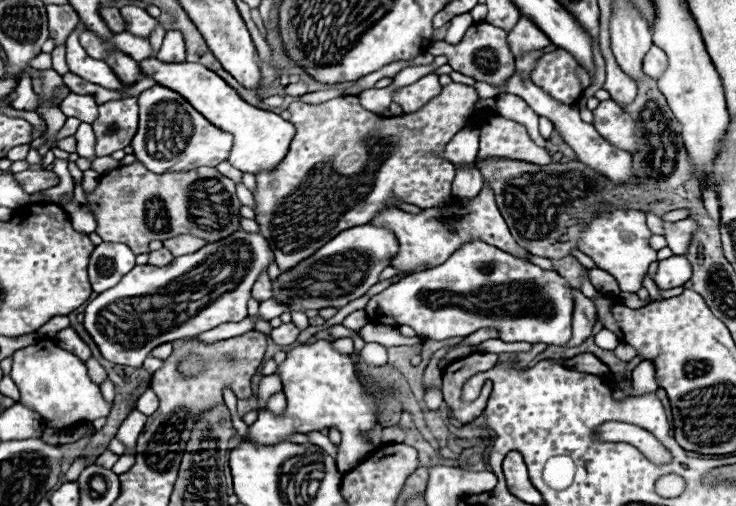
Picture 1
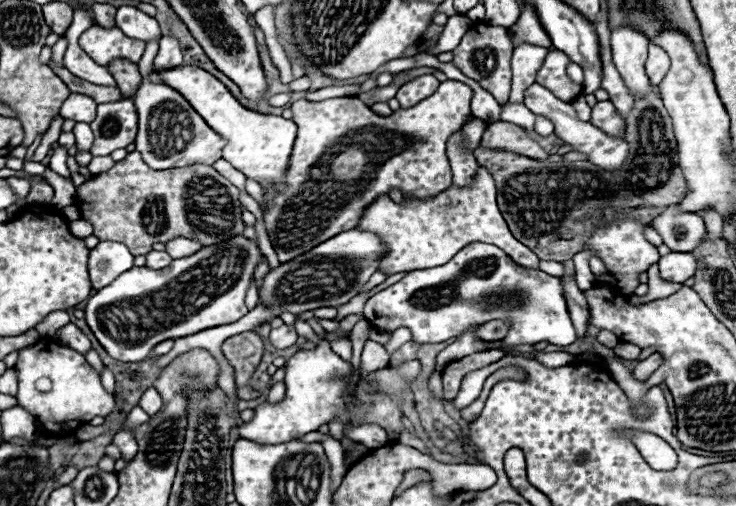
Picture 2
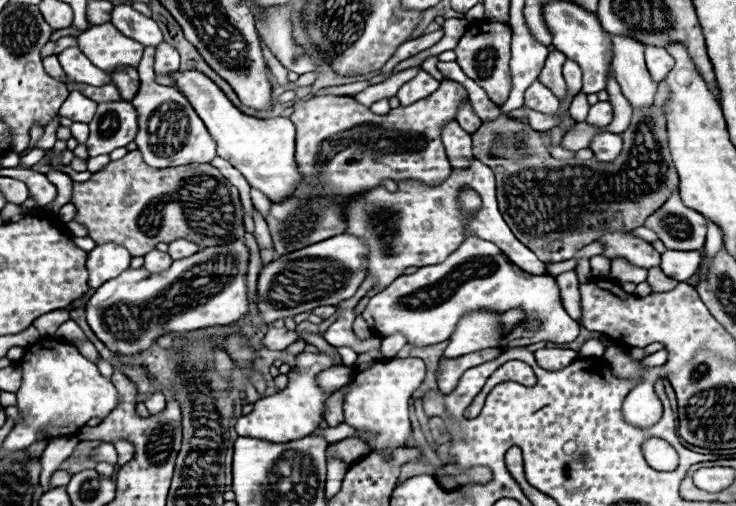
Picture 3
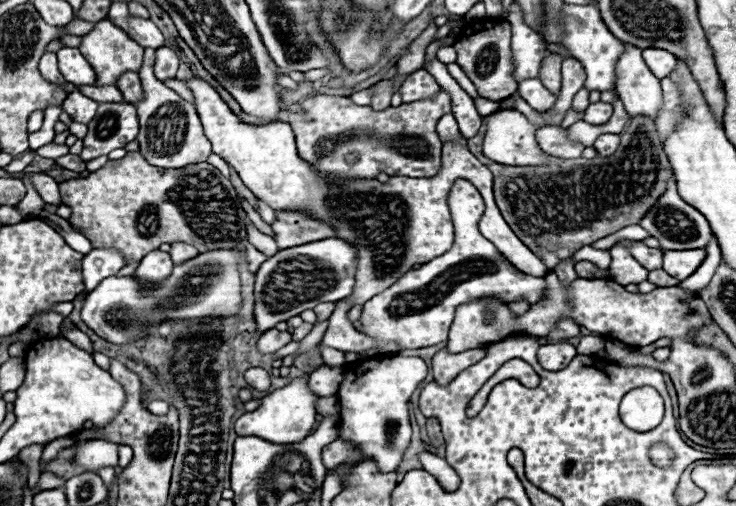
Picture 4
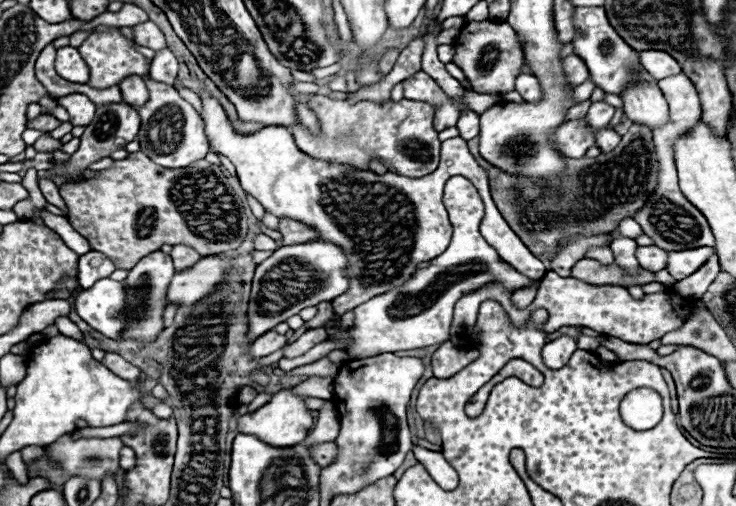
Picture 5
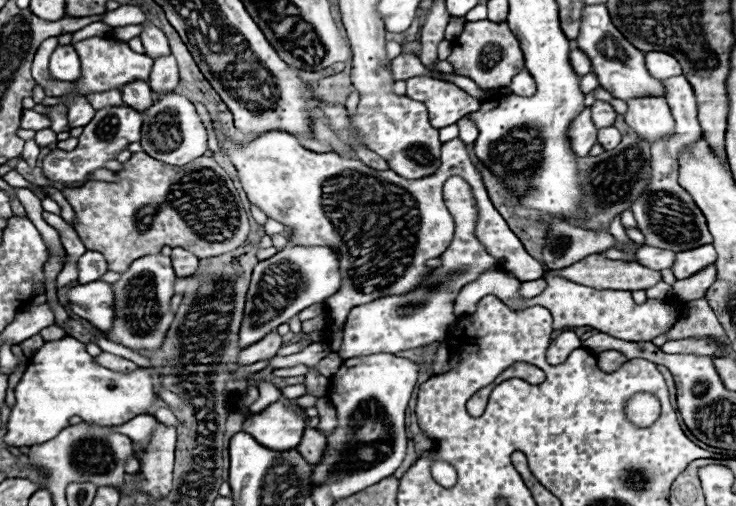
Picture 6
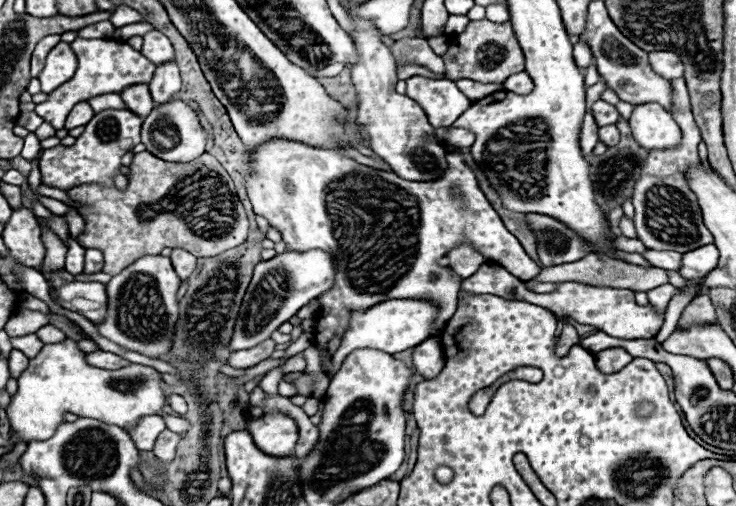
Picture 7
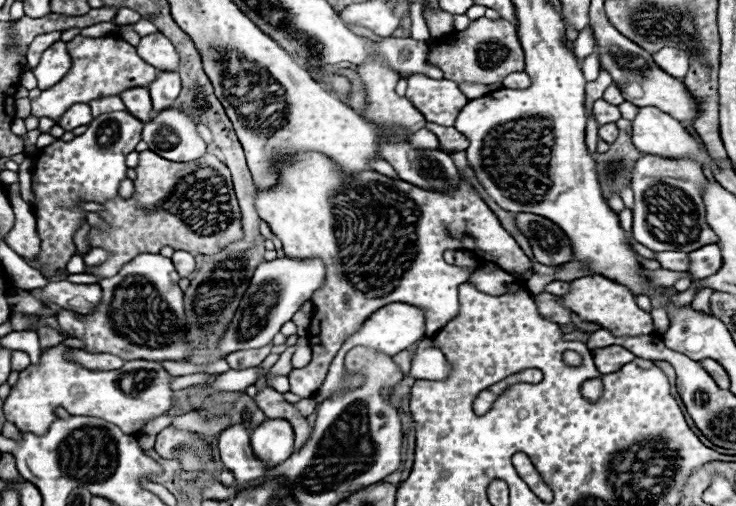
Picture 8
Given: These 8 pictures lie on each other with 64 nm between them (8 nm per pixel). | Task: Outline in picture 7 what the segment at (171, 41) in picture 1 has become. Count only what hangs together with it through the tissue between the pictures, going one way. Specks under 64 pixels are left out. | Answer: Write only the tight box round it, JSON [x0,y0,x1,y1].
[148,62,180,106]

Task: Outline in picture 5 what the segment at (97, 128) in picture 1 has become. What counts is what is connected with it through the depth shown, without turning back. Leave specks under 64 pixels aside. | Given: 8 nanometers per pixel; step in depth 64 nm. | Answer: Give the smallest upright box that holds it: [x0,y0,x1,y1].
[52,102,140,178]

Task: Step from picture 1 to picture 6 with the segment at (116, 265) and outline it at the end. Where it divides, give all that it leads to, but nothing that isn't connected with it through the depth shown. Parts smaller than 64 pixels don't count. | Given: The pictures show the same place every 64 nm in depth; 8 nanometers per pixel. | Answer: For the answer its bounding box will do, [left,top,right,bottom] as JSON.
[78,250,108,284]

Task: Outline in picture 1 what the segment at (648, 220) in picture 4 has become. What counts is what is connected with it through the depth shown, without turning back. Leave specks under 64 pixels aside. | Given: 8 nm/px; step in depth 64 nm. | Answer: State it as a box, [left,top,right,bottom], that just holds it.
[662,218,698,254]

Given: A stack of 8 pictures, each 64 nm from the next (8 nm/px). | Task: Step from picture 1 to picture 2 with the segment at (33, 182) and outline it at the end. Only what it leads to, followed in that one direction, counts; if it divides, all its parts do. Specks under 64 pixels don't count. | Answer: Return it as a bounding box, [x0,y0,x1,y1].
[6,178,30,198]

